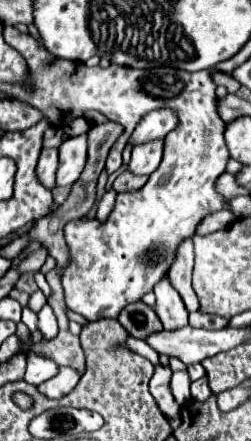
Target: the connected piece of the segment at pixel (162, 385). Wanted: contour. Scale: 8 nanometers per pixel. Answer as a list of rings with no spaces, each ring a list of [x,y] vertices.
[[[156,367],[156,373],[150,381],[150,393],[152,393],[158,409],[168,419],[178,419],[180,405],[174,401],[172,393],[170,393],[170,377],[172,377],[170,367]]]

